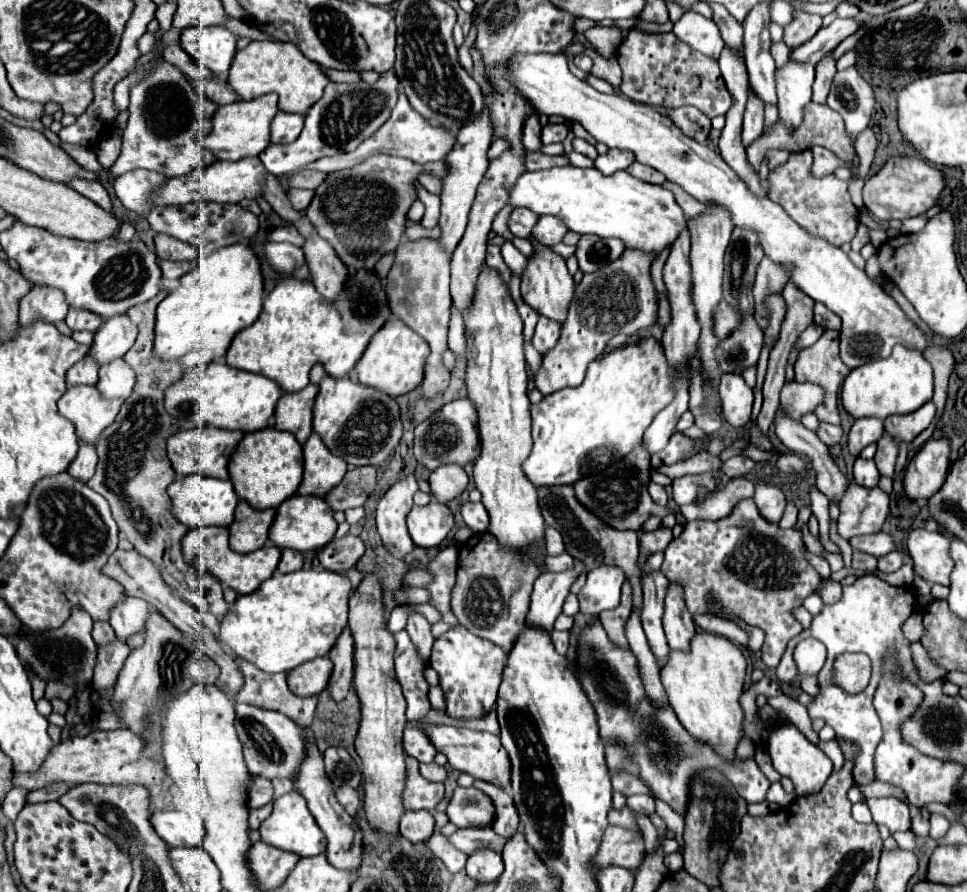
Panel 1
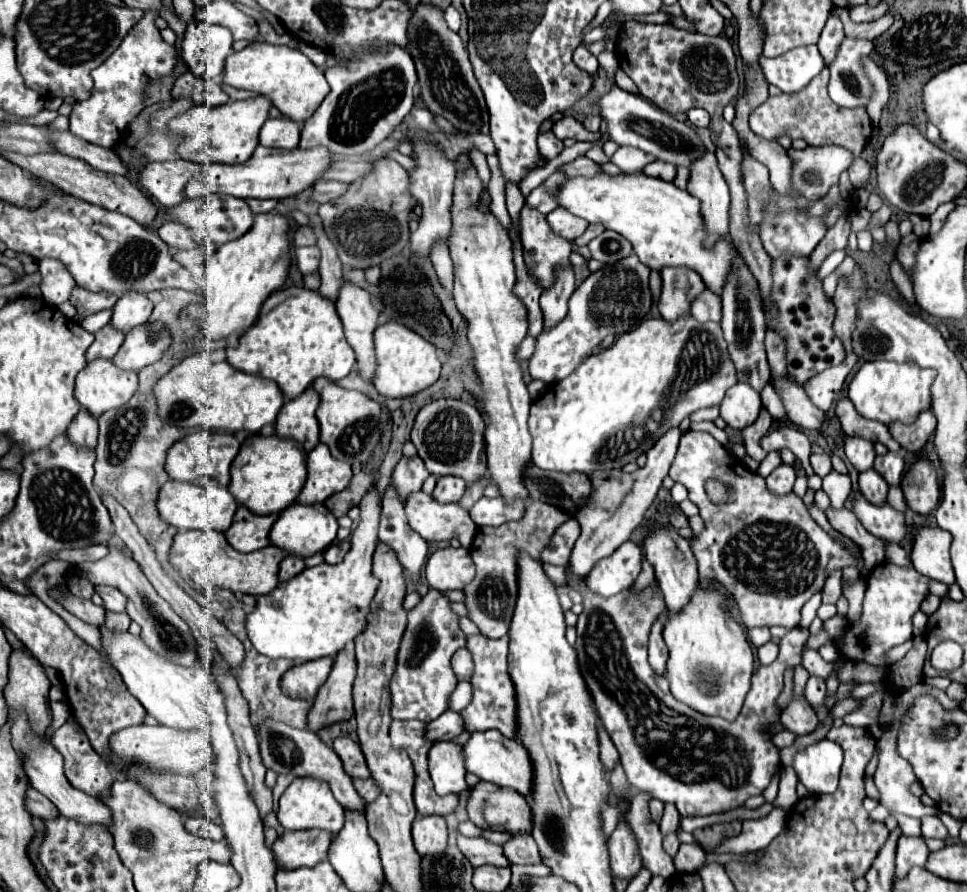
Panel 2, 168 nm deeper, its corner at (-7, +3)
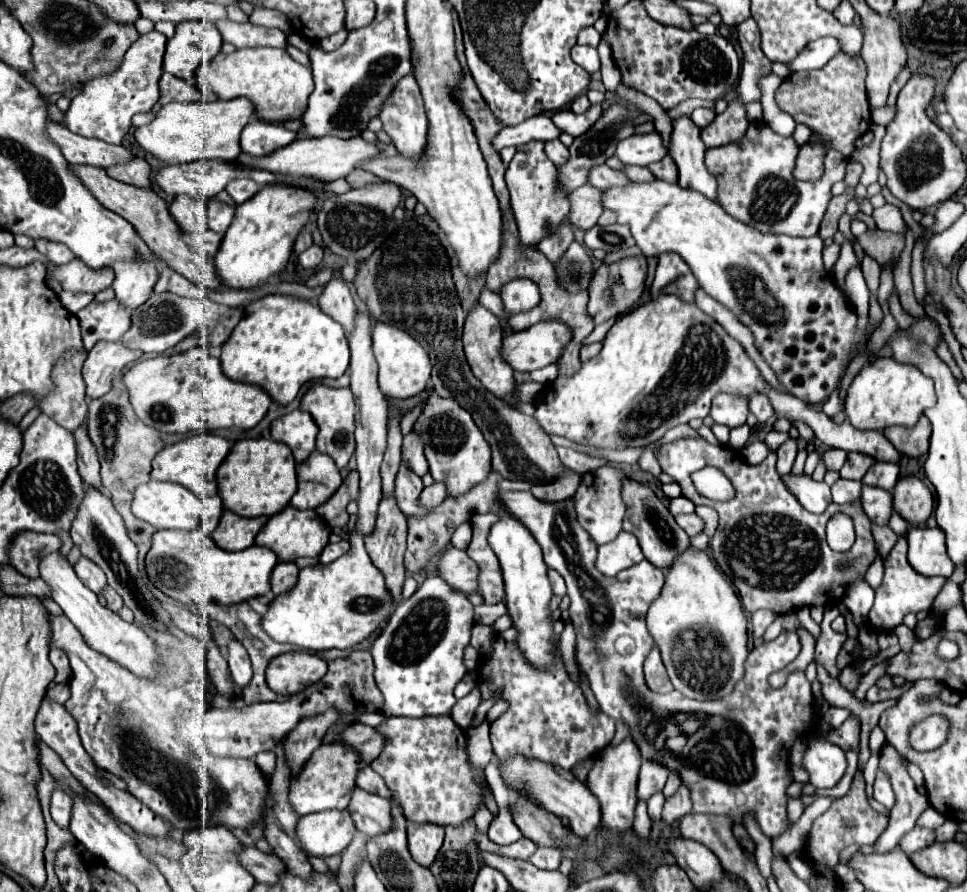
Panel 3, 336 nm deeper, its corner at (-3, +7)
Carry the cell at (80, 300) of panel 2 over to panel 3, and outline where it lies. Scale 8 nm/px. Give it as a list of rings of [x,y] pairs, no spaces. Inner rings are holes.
[[[74,258],[68,264],[58,266],[52,276],[56,280],[60,280],[64,290],[72,290],[72,292],[100,292],[104,288],[108,288],[114,282],[114,272],[112,268],[102,268],[102,270],[90,270],[90,266],[86,266],[82,260]]]

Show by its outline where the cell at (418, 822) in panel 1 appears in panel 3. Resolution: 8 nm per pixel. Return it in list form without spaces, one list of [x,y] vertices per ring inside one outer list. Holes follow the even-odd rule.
[[[408,824],[408,850],[422,866],[430,866],[434,862],[442,840],[444,828],[438,824]]]

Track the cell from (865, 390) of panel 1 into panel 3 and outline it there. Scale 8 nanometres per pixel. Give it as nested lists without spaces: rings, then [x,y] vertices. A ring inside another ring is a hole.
[[[878,358],[864,366],[852,380],[846,396],[846,416],[858,430],[884,430],[888,426],[912,428],[922,412],[934,404],[934,384],[916,366],[900,364],[894,358]]]

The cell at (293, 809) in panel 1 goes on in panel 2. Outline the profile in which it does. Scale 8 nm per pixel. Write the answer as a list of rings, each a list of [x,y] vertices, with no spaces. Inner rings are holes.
[[[296,778],[280,798],[278,806],[278,822],[284,830],[326,830],[330,834],[338,834],[344,826],[344,806],[332,796],[328,784],[310,778]]]

